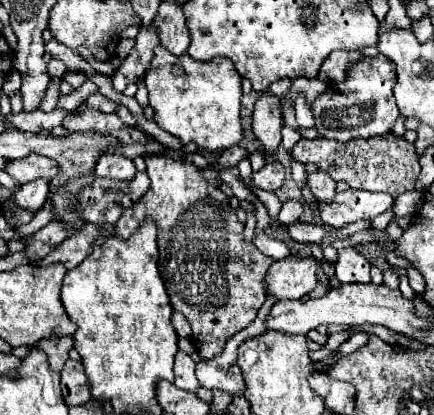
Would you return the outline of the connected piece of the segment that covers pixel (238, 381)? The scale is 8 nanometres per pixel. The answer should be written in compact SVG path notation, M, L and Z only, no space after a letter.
M245 330L229 338L225 344L225 350L219 356L211 360L201 360L197 364L197 378L203 388L209 388L209 390L219 388L231 396L245 392L245 380L243 380L241 368L237 366L237 354L229 354L229 352L235 352L239 348L239 342L243 340L245 340Z

